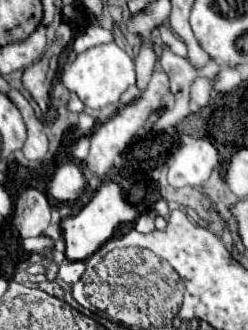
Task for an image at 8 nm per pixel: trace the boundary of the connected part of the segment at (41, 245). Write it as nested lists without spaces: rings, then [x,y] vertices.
[[[41,235],[41,237],[27,237],[27,239],[23,239],[21,245],[29,253],[43,253],[43,251],[47,251],[53,245],[53,241],[49,237]]]

